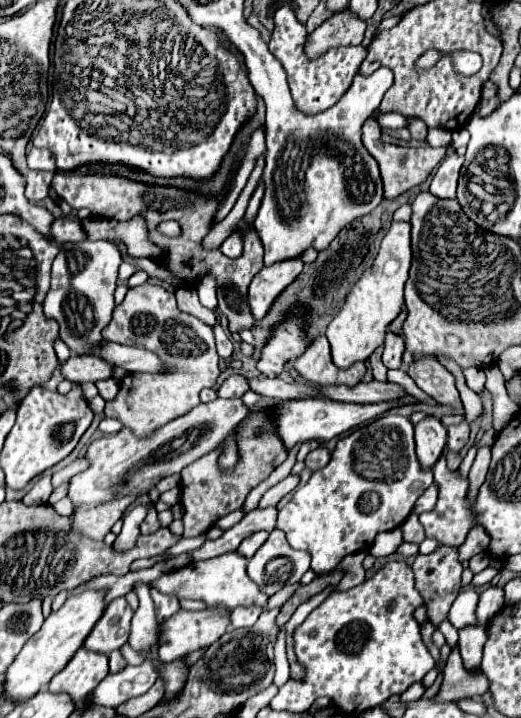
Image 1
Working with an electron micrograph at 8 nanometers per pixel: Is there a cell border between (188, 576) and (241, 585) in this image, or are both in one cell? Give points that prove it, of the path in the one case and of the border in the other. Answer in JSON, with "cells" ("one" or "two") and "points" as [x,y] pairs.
{"cells":"one","points":[[213,580]]}

